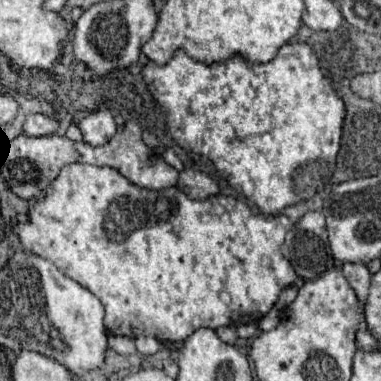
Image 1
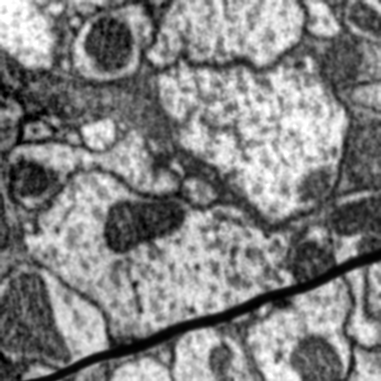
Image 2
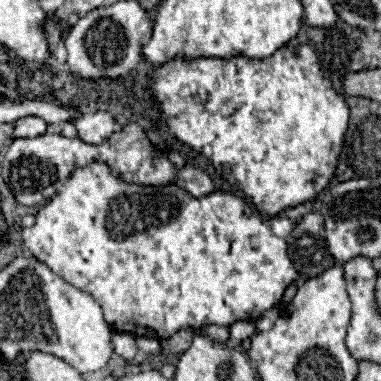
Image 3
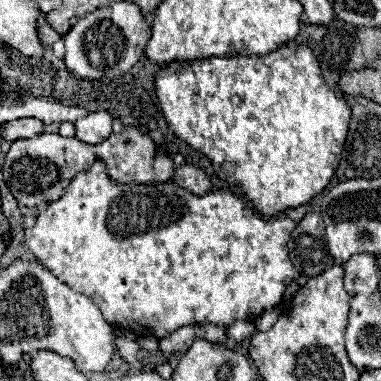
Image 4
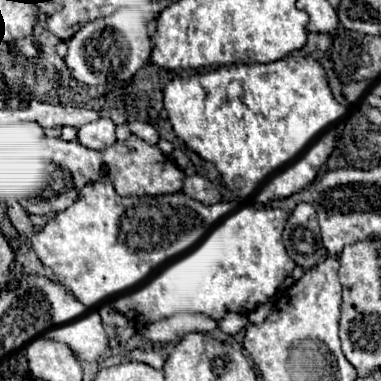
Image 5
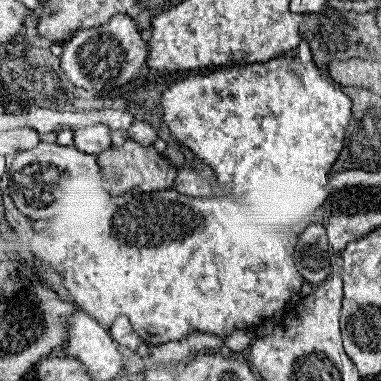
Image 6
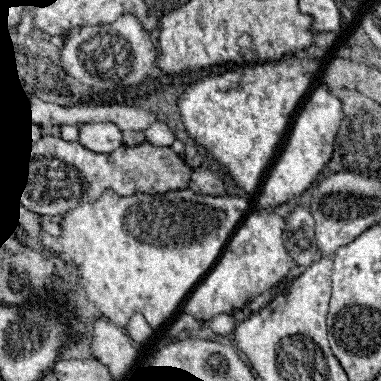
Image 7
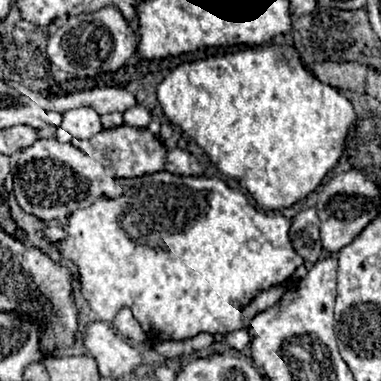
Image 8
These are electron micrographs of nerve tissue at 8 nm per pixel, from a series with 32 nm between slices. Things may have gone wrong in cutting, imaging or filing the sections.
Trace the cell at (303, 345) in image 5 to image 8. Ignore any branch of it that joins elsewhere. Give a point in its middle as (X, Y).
(293, 340)

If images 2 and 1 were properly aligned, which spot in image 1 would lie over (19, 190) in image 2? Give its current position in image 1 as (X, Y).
(17, 185)

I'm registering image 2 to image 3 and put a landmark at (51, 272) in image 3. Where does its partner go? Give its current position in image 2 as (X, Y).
(54, 280)

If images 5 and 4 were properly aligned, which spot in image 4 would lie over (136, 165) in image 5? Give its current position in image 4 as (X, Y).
(129, 156)

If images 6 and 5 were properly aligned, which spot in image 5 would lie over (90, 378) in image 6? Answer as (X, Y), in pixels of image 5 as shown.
(80, 358)

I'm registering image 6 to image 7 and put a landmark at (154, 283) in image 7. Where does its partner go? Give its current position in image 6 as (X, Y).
(141, 284)

